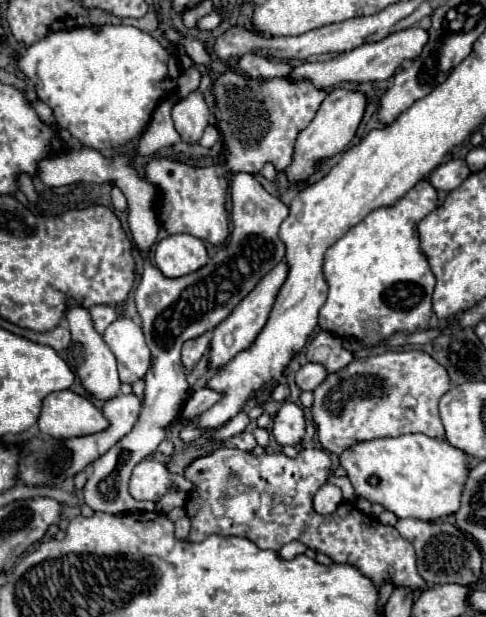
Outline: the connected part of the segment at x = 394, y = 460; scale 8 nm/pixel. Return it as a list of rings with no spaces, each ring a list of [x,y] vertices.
[[[403,434],[395,438],[375,438],[367,442],[359,442],[347,448],[339,456],[341,466],[347,470],[347,476],[353,484],[355,498],[365,498],[369,502],[377,502],[397,514],[397,518],[419,518],[419,520],[435,520],[441,516],[449,516],[459,508],[461,488],[467,478],[467,456],[445,440],[435,440],[425,434]]]

